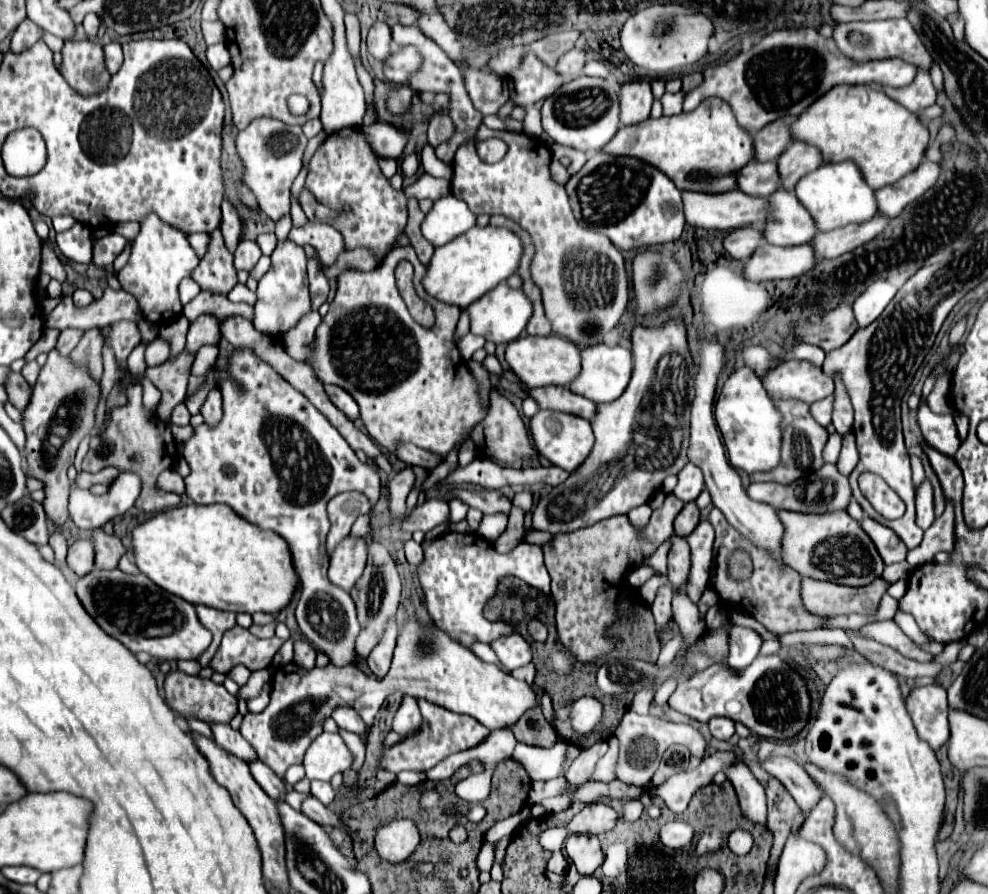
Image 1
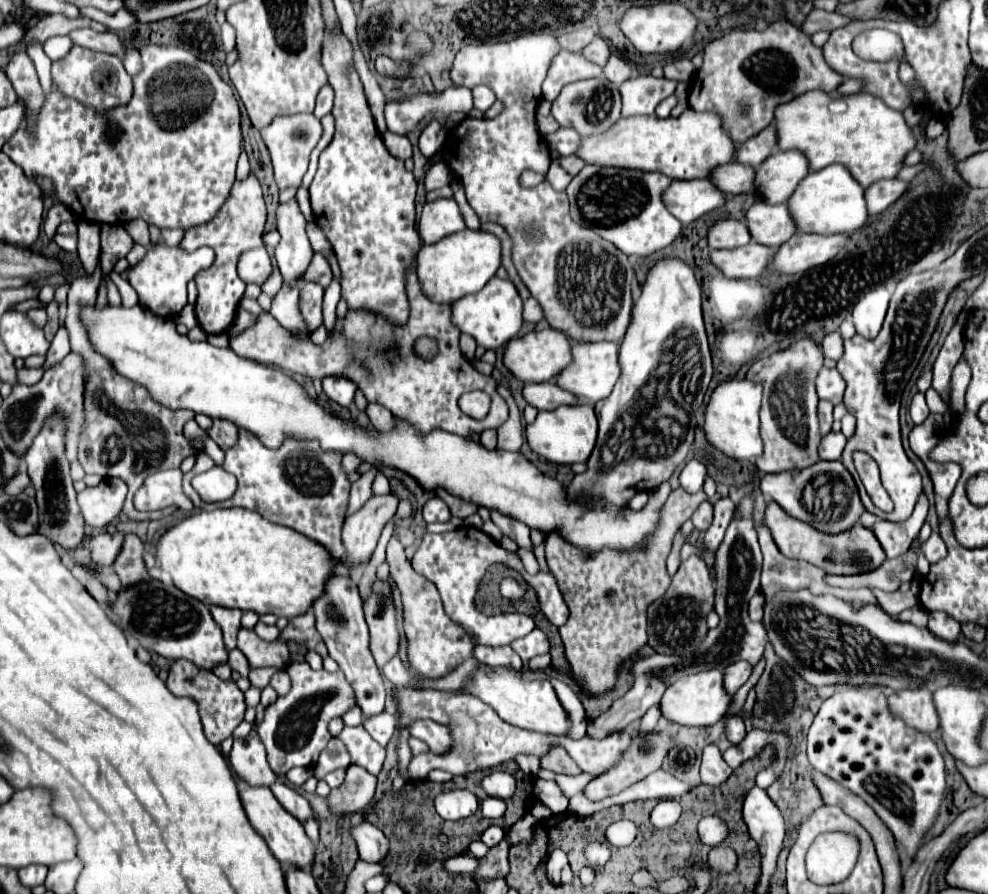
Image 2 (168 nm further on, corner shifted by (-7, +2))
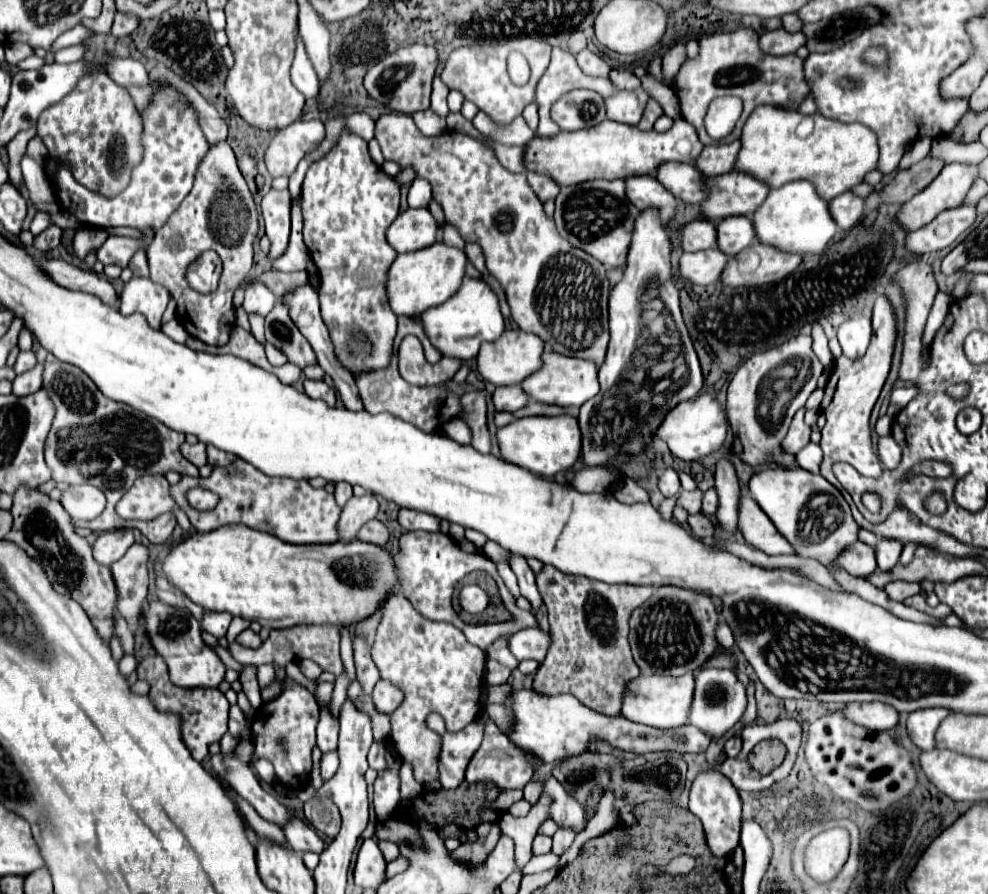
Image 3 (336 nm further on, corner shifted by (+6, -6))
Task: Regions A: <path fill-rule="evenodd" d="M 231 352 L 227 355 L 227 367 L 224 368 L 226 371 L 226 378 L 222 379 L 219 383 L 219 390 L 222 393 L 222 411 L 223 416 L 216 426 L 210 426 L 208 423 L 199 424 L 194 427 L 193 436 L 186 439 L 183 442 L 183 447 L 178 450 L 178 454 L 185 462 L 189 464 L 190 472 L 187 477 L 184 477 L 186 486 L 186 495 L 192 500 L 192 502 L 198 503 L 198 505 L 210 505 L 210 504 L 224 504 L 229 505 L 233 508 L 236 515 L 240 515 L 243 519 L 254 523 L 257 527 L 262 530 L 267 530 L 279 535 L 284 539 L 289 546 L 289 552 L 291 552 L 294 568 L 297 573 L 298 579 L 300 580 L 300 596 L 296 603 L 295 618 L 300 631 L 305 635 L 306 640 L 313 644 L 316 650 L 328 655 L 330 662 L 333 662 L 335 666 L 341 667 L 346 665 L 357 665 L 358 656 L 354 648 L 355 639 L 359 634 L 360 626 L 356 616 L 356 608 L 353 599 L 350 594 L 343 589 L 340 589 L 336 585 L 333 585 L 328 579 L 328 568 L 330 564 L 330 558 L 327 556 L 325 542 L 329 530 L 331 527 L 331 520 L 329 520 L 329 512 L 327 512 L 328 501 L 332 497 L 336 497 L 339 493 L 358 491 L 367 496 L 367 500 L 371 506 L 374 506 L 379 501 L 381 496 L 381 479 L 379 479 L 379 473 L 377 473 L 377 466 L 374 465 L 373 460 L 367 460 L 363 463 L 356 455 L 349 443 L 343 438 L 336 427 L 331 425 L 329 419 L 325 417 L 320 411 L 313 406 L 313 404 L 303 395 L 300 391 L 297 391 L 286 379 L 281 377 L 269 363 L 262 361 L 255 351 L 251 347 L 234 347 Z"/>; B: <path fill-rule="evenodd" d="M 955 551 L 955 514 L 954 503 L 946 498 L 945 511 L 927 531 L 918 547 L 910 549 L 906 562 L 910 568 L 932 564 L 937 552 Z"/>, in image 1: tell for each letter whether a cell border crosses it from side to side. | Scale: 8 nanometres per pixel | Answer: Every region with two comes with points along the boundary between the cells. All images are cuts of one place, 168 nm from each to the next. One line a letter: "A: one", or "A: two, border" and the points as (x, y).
A: one
B: one

